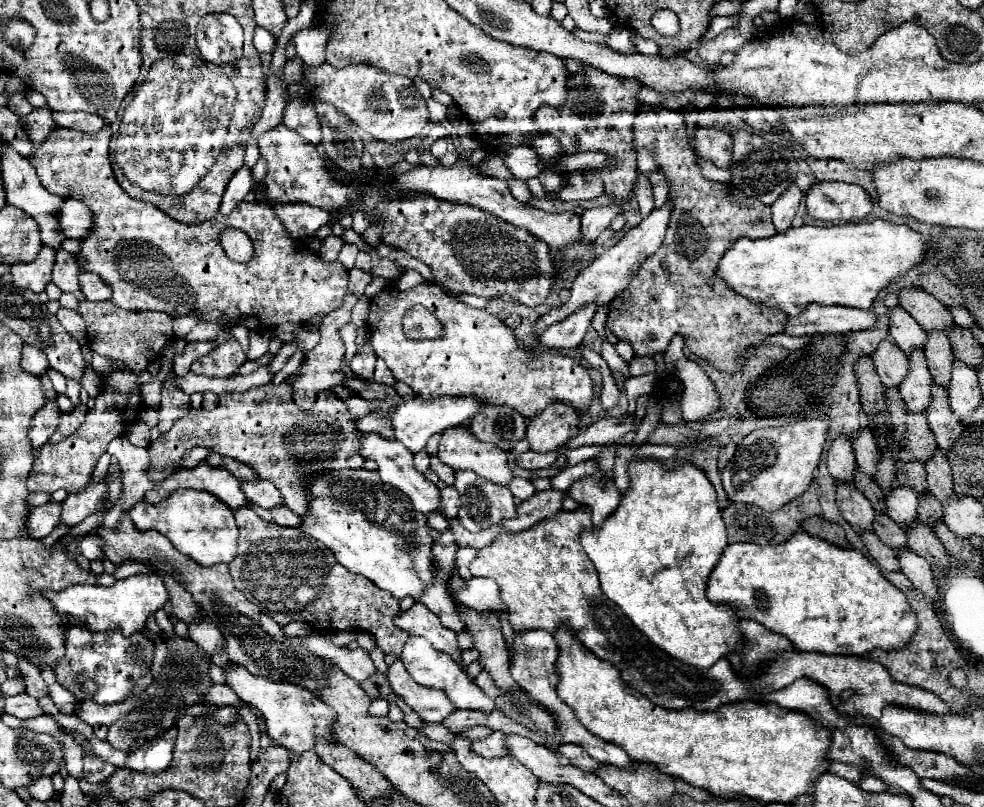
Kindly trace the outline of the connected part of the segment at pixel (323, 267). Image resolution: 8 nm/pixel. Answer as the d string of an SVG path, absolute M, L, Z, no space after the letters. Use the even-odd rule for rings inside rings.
M110 126L102 128L94 136L56 128L50 138L36 148L36 156L30 160L44 186L50 192L64 198L80 198L94 212L94 228L88 238L82 240L78 252L78 264L82 270L96 272L112 286L112 302L126 310L158 310L170 316L196 314L204 316L204 322L228 322L248 330L270 330L286 322L308 324L314 316L324 318L328 312L340 308L348 290L348 270L340 262L326 262L314 254L306 244L288 236L282 220L262 202L242 202L234 216L214 216L202 224L184 224L166 216L160 208L144 200L132 200L116 182L110 168L108 142L112 138ZM234 226L244 230L254 242L254 256L246 264L232 262L220 246L220 228Z

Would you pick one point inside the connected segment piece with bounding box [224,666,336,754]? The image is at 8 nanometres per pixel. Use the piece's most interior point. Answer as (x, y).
(295, 717)

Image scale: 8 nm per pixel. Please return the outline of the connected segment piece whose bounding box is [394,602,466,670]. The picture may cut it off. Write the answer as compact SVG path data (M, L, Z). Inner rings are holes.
M414 604L408 612L400 612L396 618L396 626L404 632L408 632L410 636L422 636L426 638L436 650L446 652L448 656L452 656L452 660L456 660L462 670L466 670L466 664L462 664L460 654L462 650L458 648L458 640L456 634L448 628L444 628L438 620L438 616L434 612L430 612L428 608L424 608L424 604Z

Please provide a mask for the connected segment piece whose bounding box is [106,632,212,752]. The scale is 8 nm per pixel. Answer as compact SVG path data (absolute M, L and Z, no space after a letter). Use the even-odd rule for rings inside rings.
M172 632L172 634L164 634L164 640L168 644L168 656L164 660L160 676L148 686L148 690L144 692L144 696L136 704L136 708L130 714L120 716L108 728L106 742L110 746L114 746L116 750L128 752L134 740L140 740L140 738L152 740L152 738L160 736L162 732L170 730L178 722L178 718L180 718L178 712L182 706L194 706L194 704L206 706L204 694L212 686L212 678L210 678L210 670L208 670L210 666L204 660L204 652L188 636L178 636Z

